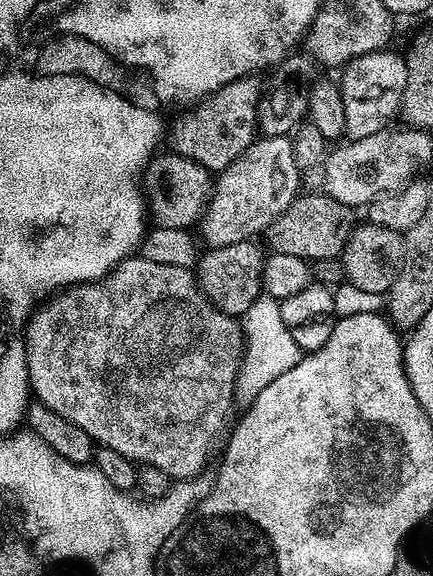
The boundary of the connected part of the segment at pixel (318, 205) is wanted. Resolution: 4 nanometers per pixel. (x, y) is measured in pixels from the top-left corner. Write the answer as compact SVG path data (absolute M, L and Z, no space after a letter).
M327 193L301 194L268 226L267 246L278 254L290 254L307 261L341 258L344 246L358 223L352 215L355 215L353 208L342 205L342 201Z

